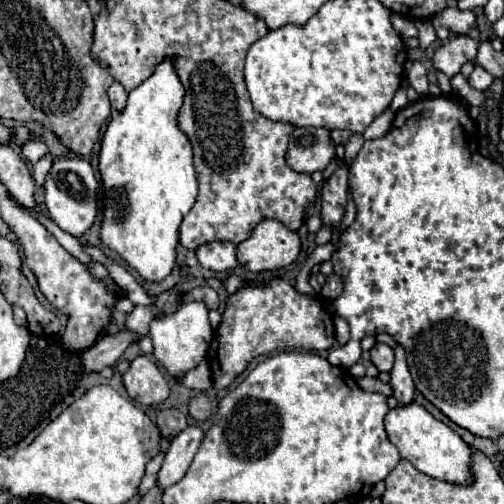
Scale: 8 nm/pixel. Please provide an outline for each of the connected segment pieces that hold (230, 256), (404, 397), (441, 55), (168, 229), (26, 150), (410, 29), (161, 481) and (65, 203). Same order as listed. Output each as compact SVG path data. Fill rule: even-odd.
M209 242L197 248L197 258L203 268L209 268L213 272L225 272L235 270L239 266L237 262L237 246L231 242Z
M401 346L395 348L395 366L393 370L389 372L391 376L391 388L393 388L393 396L397 398L399 404L409 404L414 401L415 385L411 374L409 374L409 368L407 368L407 362L405 362L405 352Z
M455 36L453 40L447 40L435 50L435 56L433 56L435 70L453 78L455 74L461 72L461 66L465 62L475 62L477 46L479 46L479 40L473 40L469 36Z
M171 60L161 62L151 78L129 92L127 106L109 122L101 140L99 174L103 182L103 216L99 238L107 248L119 252L119 256L147 282L161 282L171 274L177 258L181 220L193 208L197 198L193 150L187 136L177 128L183 92L183 84L179 82Z
M27 142L27 144L21 148L21 156L23 156L27 162L31 162L31 164L35 164L43 154L47 154L47 146L41 144L41 142Z
M391 14L391 24L393 28L403 36L403 38L411 38L411 36L417 36L417 28L413 24L413 20L401 16L401 14Z
M187 426L179 436L171 440L163 466L157 472L157 486L161 490L177 484L185 476L189 464L193 462L193 456L201 446L201 440L203 432L197 426Z
M59 158L53 162L45 178L45 206L51 220L67 234L81 236L97 218L97 188L99 182L91 164L83 158Z

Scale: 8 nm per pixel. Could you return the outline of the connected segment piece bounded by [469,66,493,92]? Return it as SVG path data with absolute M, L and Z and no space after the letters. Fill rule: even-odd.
M475 66L471 78L469 78L469 84L481 84L481 90L485 92L493 82L493 76L483 68L483 66Z

